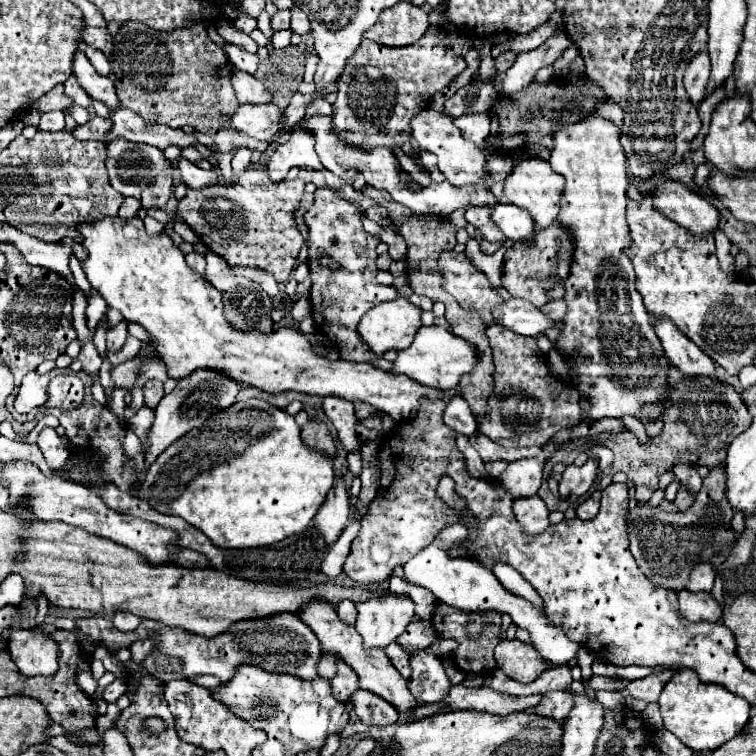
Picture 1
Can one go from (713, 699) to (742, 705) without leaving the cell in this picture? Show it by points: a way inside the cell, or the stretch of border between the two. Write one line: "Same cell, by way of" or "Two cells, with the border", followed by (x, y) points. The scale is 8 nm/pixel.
Same cell, by way of (733, 708)

